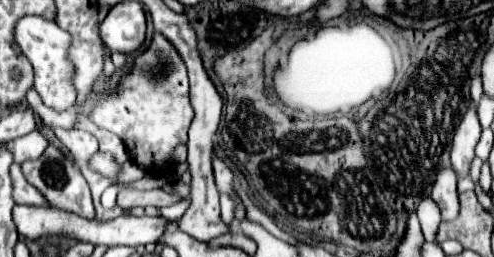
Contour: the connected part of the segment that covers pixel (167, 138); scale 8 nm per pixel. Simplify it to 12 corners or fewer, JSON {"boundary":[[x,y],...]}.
{"boundary":[[155,33],[89,119],[153,175],[187,143],[187,71]]}

